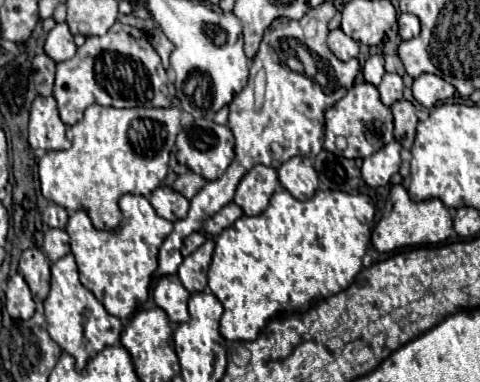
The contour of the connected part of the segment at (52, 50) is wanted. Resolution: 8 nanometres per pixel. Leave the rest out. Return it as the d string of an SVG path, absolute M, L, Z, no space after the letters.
M57 24L49 34L47 34L47 40L45 40L45 46L43 46L45 54L49 58L53 58L57 64L59 62L65 62L65 60L71 60L75 56L75 42L73 42L73 34L69 32L67 24Z

